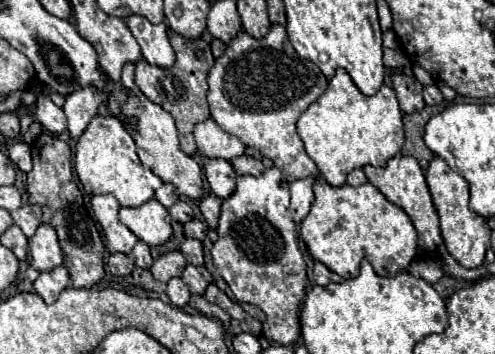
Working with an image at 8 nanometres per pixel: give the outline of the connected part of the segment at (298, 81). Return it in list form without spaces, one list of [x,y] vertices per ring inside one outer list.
[[[278,24],[272,26],[270,32],[260,40],[252,38],[246,32],[240,32],[226,46],[224,54],[216,60],[216,64],[208,72],[210,116],[218,122],[218,126],[222,130],[240,138],[242,144],[258,150],[262,156],[272,158],[272,162],[282,170],[282,174],[288,182],[316,176],[318,168],[304,152],[304,144],[302,144],[300,136],[296,134],[296,120],[326,90],[326,84],[328,84],[328,80],[320,72],[320,68],[314,62],[300,58],[298,52],[292,48],[284,26],[278,26]]]

